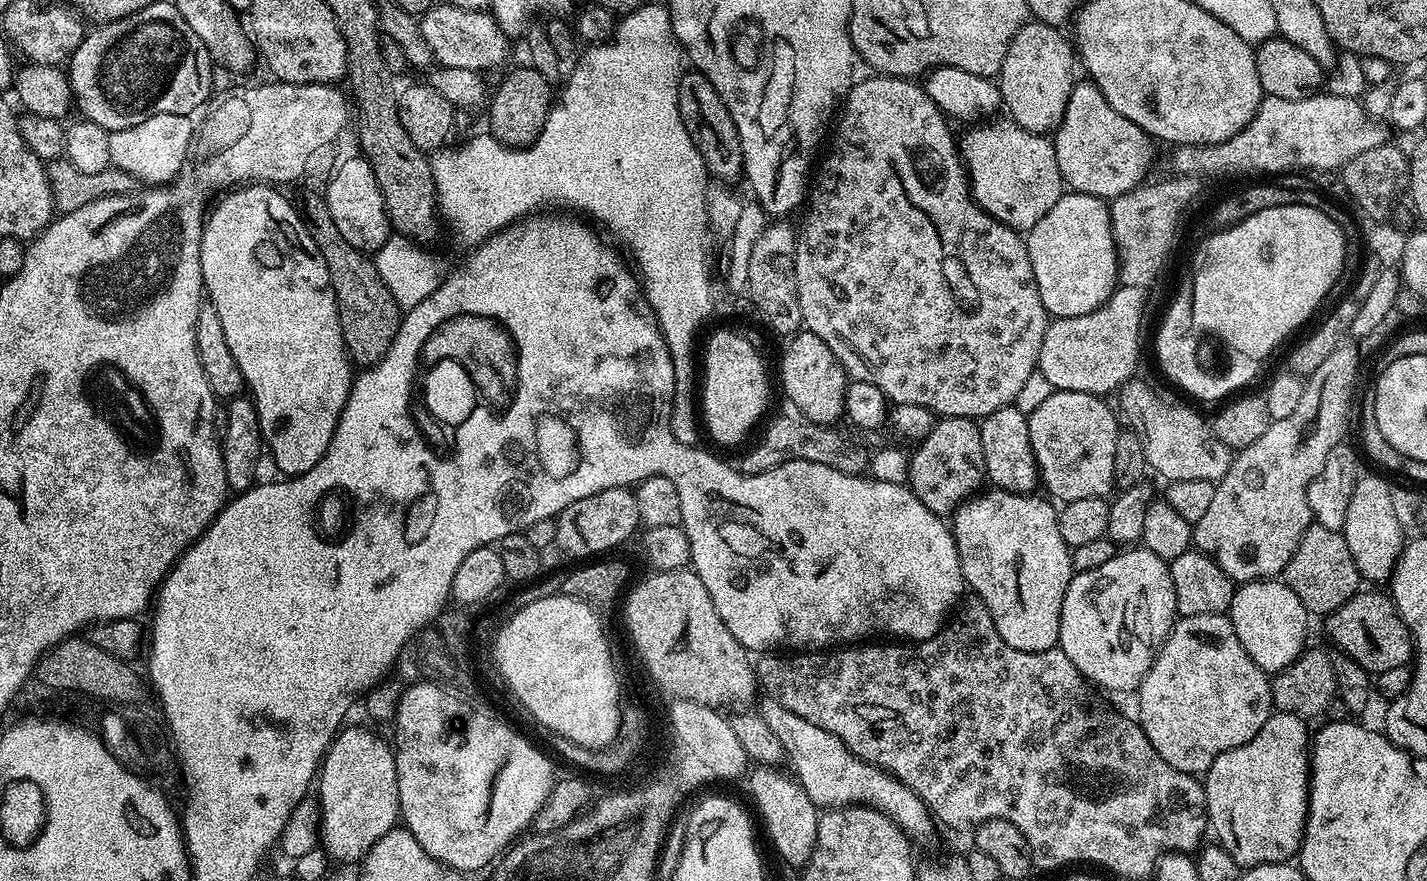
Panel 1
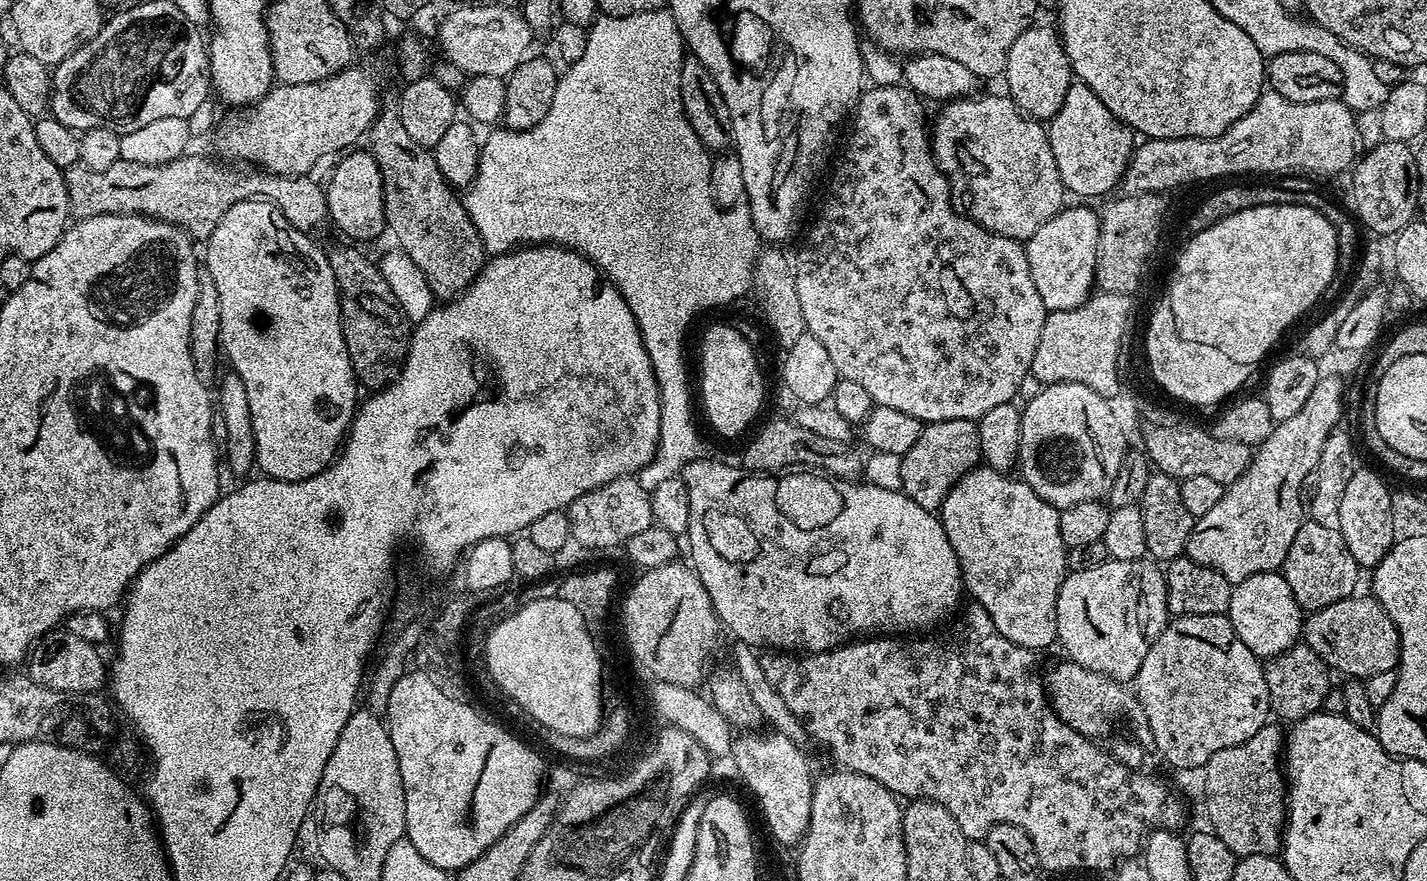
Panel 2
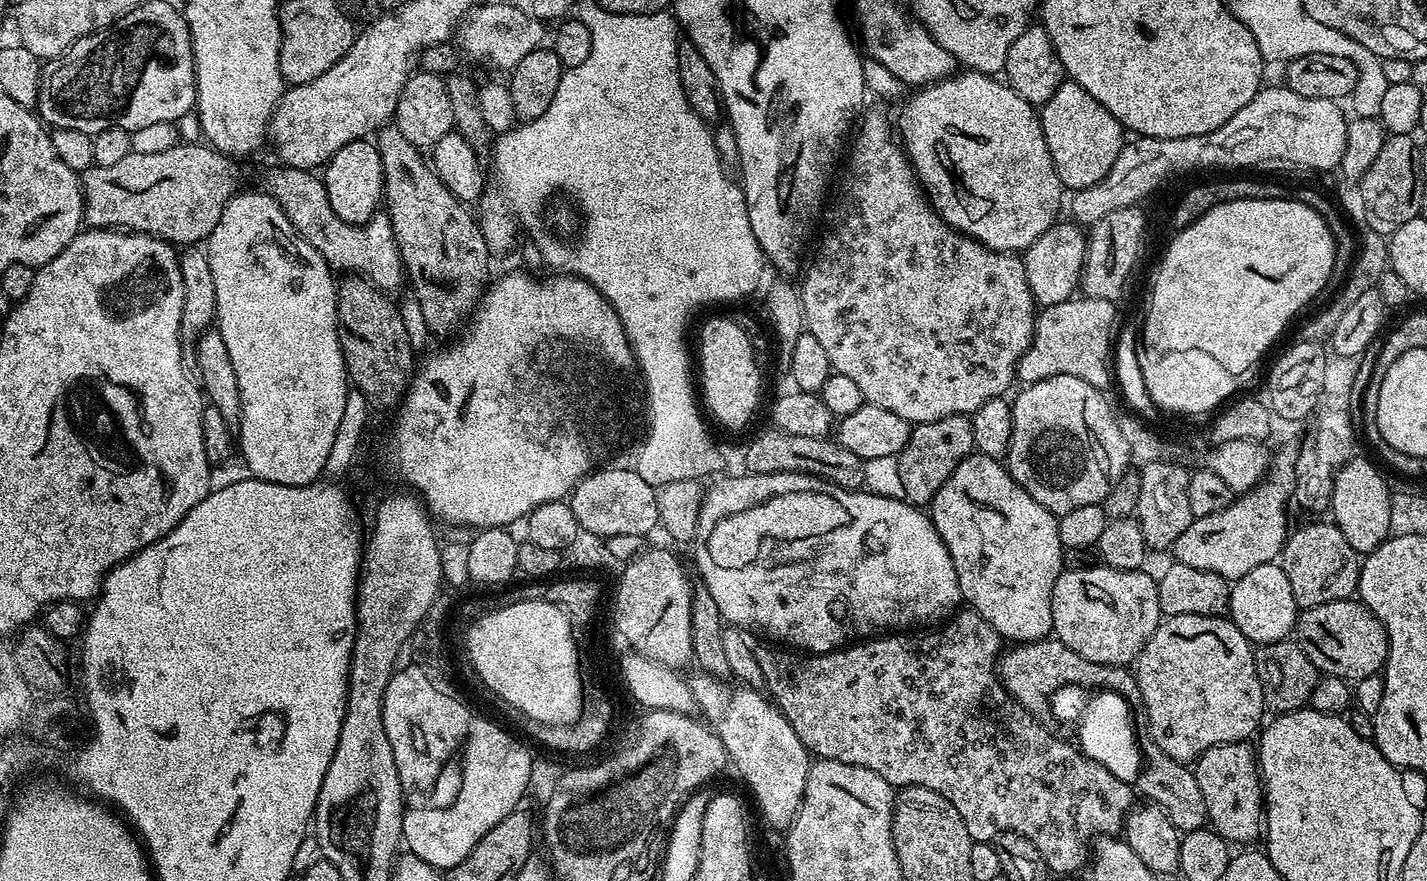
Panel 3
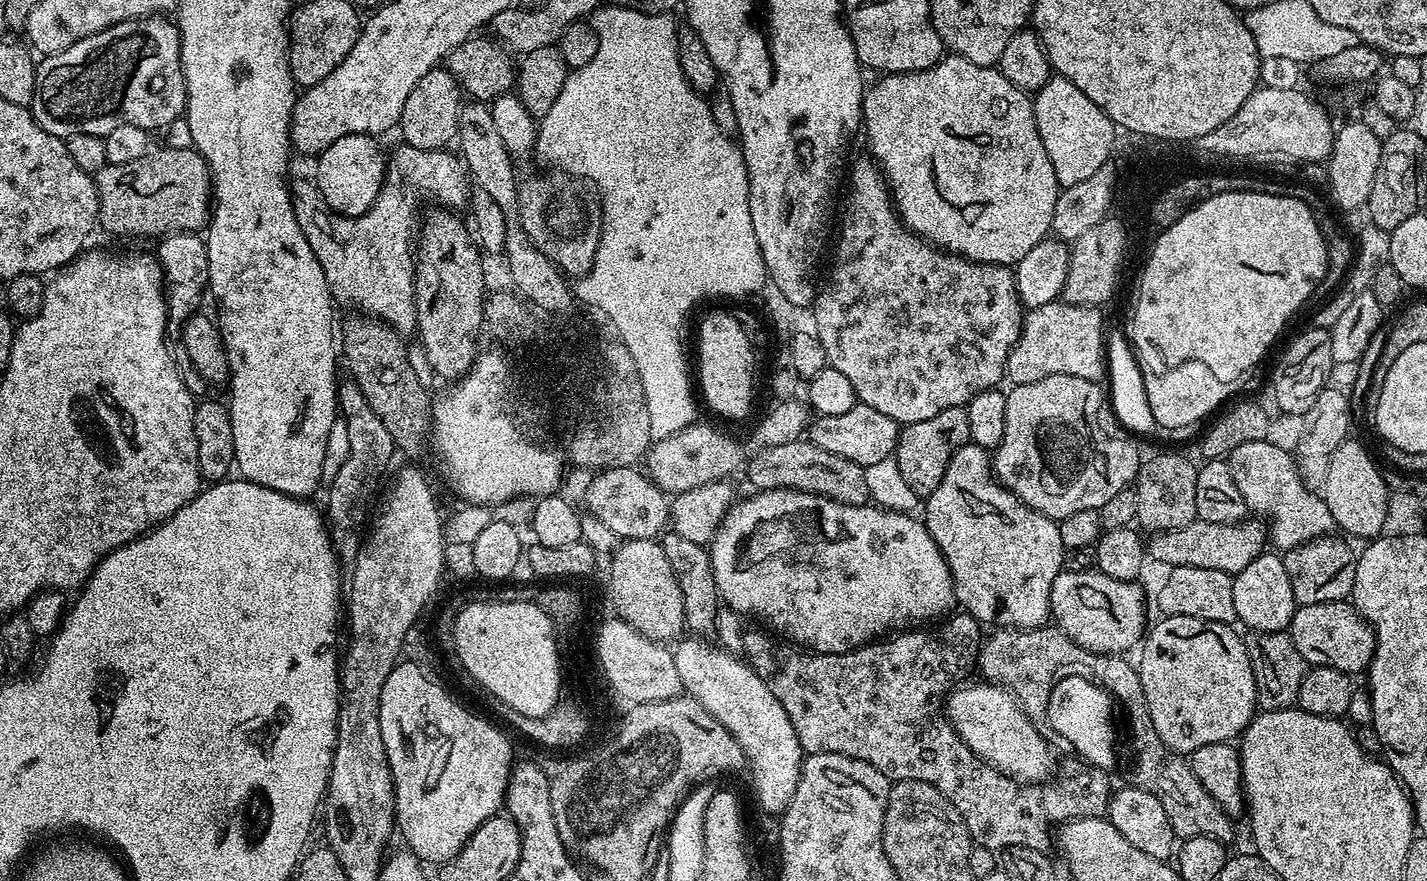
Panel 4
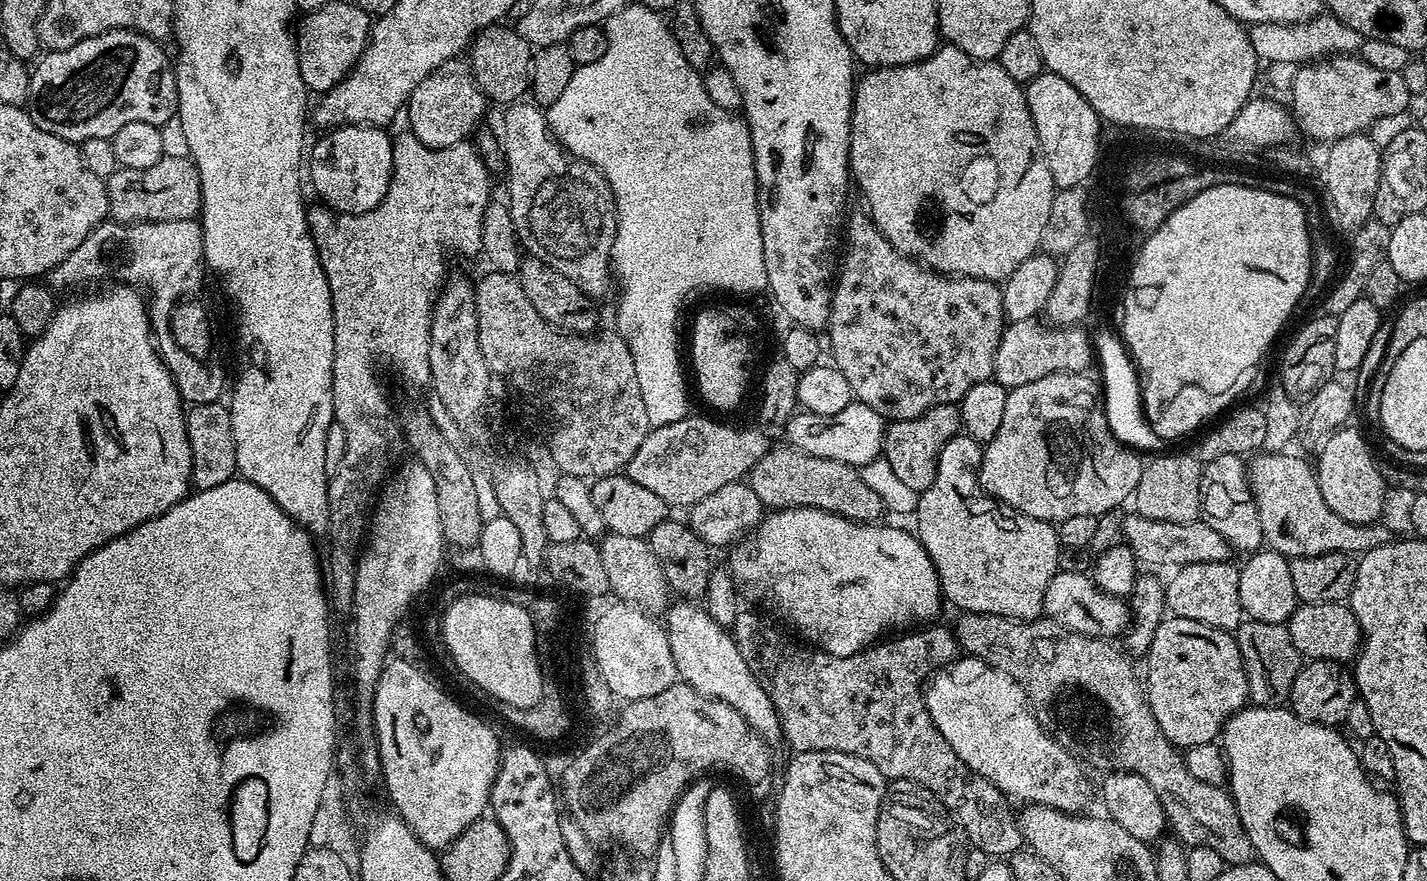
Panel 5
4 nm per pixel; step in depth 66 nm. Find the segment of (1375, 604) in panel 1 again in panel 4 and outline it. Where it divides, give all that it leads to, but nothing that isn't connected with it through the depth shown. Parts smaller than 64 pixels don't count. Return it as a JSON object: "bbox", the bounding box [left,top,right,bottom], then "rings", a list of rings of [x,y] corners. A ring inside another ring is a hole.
{"bbox":[1286,600,1376,674],"rings":[[[1343,600],[1299,605],[1286,631],[1294,646],[1298,646],[1298,654],[1302,654],[1310,666],[1325,664],[1334,670],[1357,674],[1363,673],[1374,658],[1376,633],[1372,631],[1372,625],[1351,603]]]}

